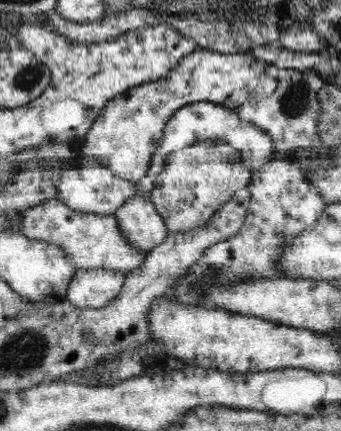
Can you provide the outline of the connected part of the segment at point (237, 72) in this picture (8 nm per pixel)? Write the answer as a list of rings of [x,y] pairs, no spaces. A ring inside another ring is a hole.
[[[196,49],[191,54],[185,55],[162,79],[134,87],[106,103],[106,107],[102,109],[94,125],[83,138],[84,146],[81,147],[80,154],[102,160],[102,163],[119,178],[140,181],[146,175],[150,162],[162,143],[161,137],[170,117],[182,107],[198,102],[210,102],[233,110],[242,122],[253,123],[256,127],[267,131],[267,134],[271,135],[276,151],[294,151],[310,146],[312,139],[317,136],[318,113],[320,113],[318,91],[324,85],[324,79],[314,70],[281,68],[262,58],[256,58],[249,52],[244,55],[238,52],[221,54],[217,51]]]

